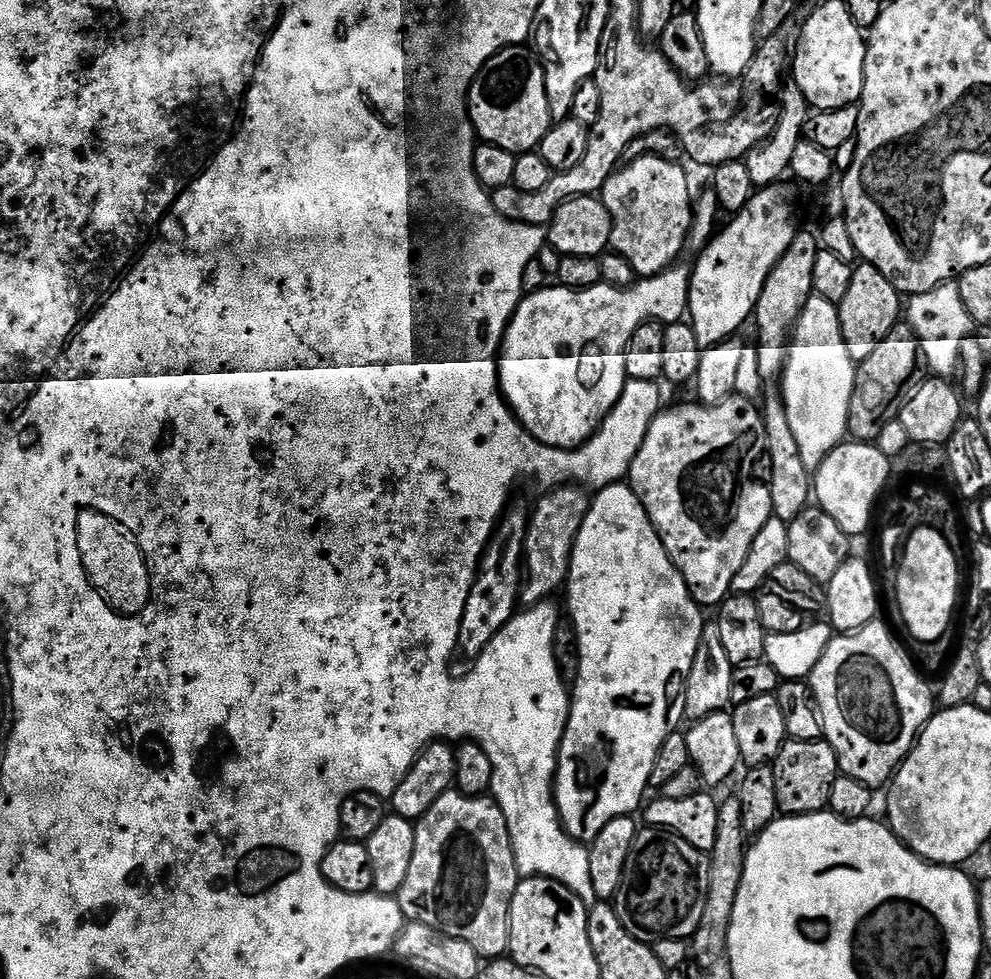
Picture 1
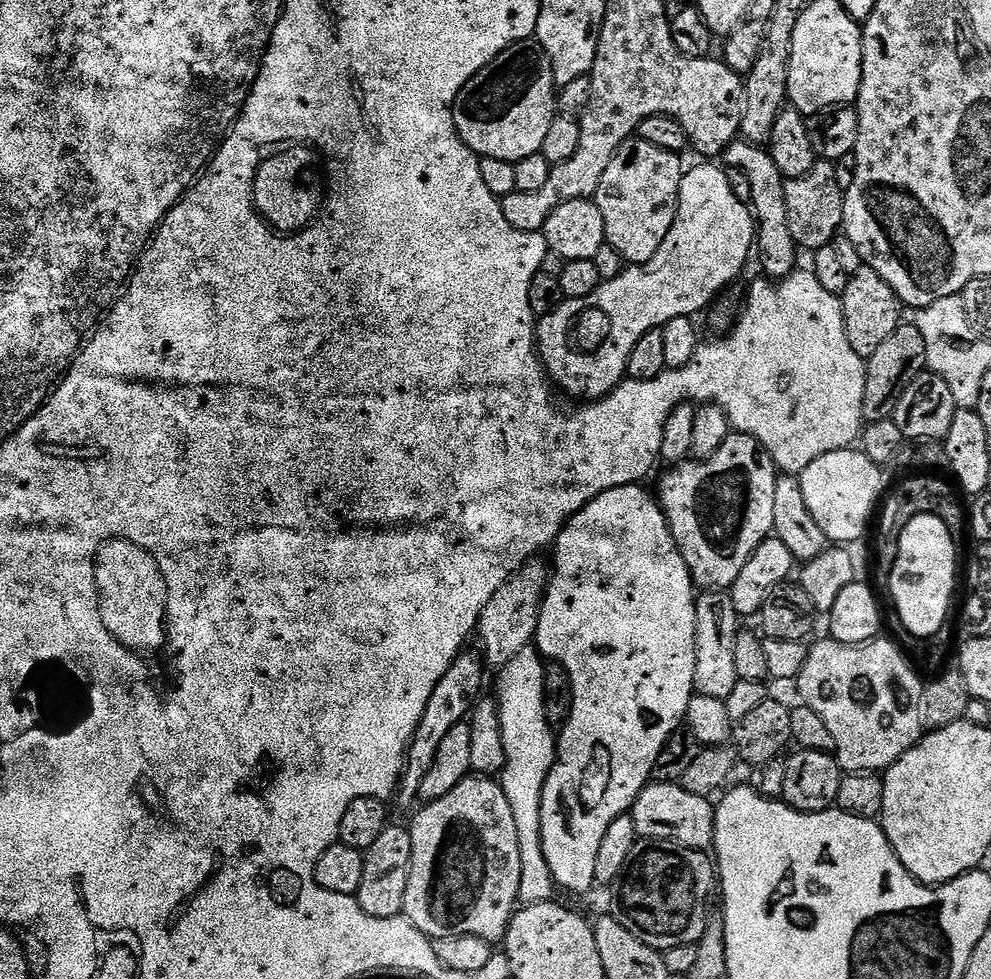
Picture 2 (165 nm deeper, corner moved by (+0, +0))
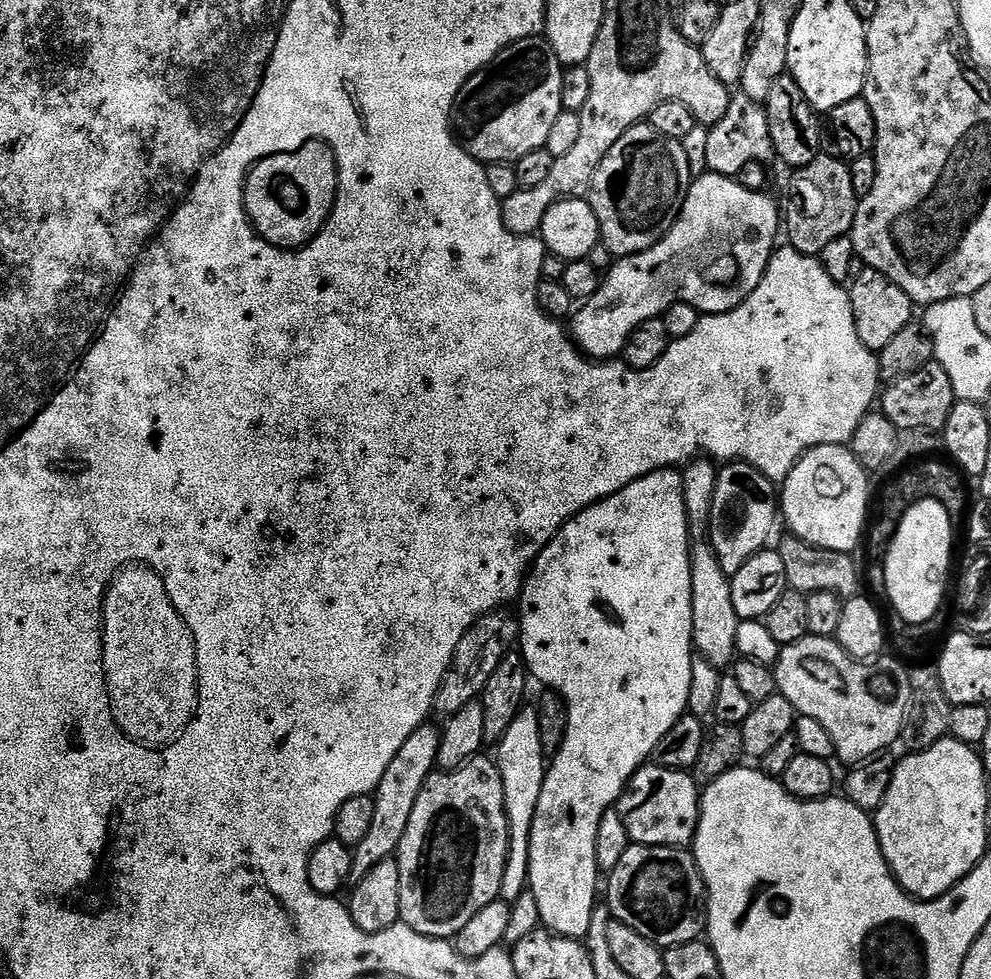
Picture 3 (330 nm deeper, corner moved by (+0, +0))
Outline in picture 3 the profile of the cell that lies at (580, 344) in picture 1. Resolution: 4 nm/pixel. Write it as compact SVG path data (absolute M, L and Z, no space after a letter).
M705 171L703 175L704 176L697 175L695 179L693 179L692 185L689 186L688 193L686 194L686 202L680 211L680 217L674 222L672 229L650 250L639 252L633 256L619 257L619 259L603 273L596 293L588 300L583 301L583 303L575 309L574 315L570 320L570 335L576 347L579 348L585 356L597 362L619 357L621 353L623 353L626 342L635 328L642 326L642 322L646 322L647 320L655 320L663 317L664 311L675 304L689 304L690 306L694 306L702 314L716 316L720 312L734 310L742 302L746 302L746 298L750 298L750 294L754 294L754 290L758 290L758 286L762 282L762 274L766 274L766 266L770 262L773 251L778 244L776 235L778 235L779 232L781 235L782 232L781 205L776 205L775 198L768 196L769 193L767 191L755 192L754 190L746 190L746 186L739 184L731 175L709 171Z

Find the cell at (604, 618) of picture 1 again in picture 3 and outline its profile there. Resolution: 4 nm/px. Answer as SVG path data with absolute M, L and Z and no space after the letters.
M660 468L656 472L630 482L630 486L618 490L618 494L592 504L566 521L558 530L556 537L540 551L540 556L532 565L518 597L518 605L520 604L519 655L524 657L524 664L529 670L531 679L541 680L545 684L543 687L560 695L568 708L568 729L565 740L561 748L551 757L544 774L542 794L538 798L538 810L534 814L534 826L530 834L530 866L528 867L528 888L534 894L534 902L538 902L540 923L547 931L555 932L558 936L587 937L592 915L598 907L598 900L596 900L598 869L594 858L594 838L598 838L598 822L602 822L602 814L606 814L606 810L619 801L632 775L649 763L653 750L658 746L658 742L662 742L670 726L674 726L674 722L678 722L678 718L688 712L690 674L694 659L689 547L683 475L676 468Z

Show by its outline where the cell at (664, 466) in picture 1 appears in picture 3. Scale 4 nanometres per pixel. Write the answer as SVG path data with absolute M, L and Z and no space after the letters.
M728 462L718 471L718 482L714 486L714 500L710 506L710 518L708 519L708 540L712 548L718 554L718 562L722 562L722 570L726 570L728 576L738 574L742 566L755 552L761 551L764 544L772 536L772 531L778 524L778 492L773 481L761 474L754 466L743 462Z

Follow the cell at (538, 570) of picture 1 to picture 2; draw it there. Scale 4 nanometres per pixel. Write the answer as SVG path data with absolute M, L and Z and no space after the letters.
M533 558L527 560L517 572L510 577L486 602L486 606L480 615L480 621L476 623L475 635L480 635L479 655L483 663L489 669L499 670L505 668L509 662L522 650L526 650L536 639L538 630L538 618L540 617L540 607L544 601L544 595L548 592L548 581L550 579L550 568L547 563L543 564L543 559Z

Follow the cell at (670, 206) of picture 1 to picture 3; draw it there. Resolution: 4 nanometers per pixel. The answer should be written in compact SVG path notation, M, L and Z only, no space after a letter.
M647 122L626 130L602 158L598 174L586 197L598 218L603 247L613 257L633 256L650 250L674 226L686 202L694 171L688 152L679 140L671 140Z

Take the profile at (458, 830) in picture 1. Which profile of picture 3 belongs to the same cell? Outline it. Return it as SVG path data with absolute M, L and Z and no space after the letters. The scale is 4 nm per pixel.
M481 754L472 760L467 760L461 768L451 770L433 770L426 778L422 786L422 794L414 802L414 810L410 813L410 823L406 825L406 834L402 834L402 842L398 859L400 861L400 873L402 874L402 906L400 907L400 919L408 924L414 931L423 936L435 936L437 938L454 938L490 902L498 899L502 886L502 874L506 870L508 861L508 819L506 818L506 806L504 805L504 787L502 786L502 774L499 763L495 759L487 760L487 755Z

